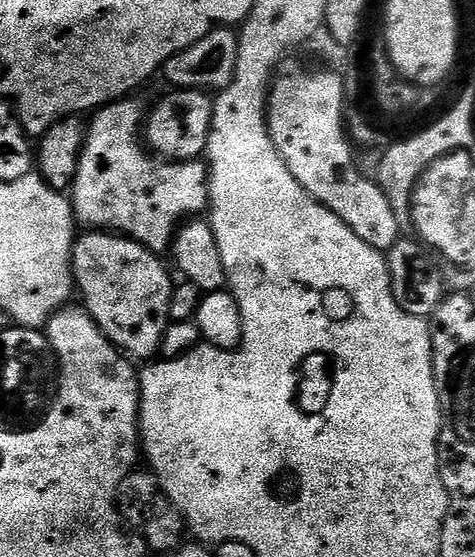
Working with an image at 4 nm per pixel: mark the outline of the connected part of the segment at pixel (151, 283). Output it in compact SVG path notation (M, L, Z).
M87 231L76 240L71 250L71 272L77 293L83 296L82 308L95 320L97 327L116 349L130 358L140 357L143 363L160 356L163 336L171 313L171 277L163 266L164 258L137 243L132 237L124 237L114 231Z

